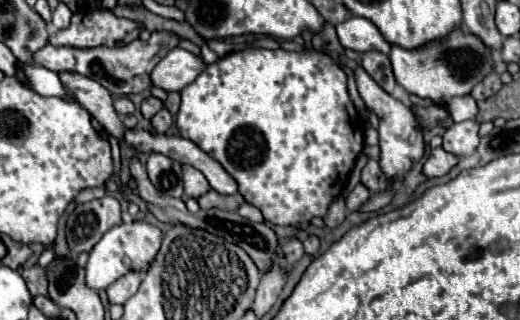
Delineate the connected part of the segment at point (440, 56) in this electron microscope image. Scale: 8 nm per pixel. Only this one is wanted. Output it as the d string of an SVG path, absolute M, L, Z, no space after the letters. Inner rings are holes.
M454 29L446 37L434 39L416 49L392 45L390 61L396 81L408 93L418 95L420 99L430 99L434 103L446 103L452 97L470 95L474 85L494 73L494 59L490 47L486 47L482 39L478 39L478 35L470 35L464 29Z

